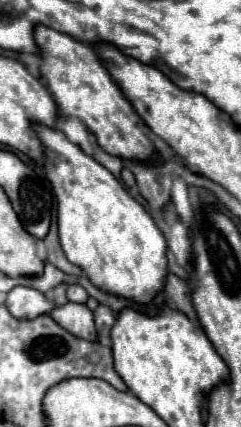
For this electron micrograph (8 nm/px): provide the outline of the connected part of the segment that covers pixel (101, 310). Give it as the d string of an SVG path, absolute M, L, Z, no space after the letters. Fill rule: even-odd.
M98 305L94 311L94 321L96 321L96 329L100 333L100 337L108 337L110 335L110 327L116 319L116 313L108 307L108 305Z

